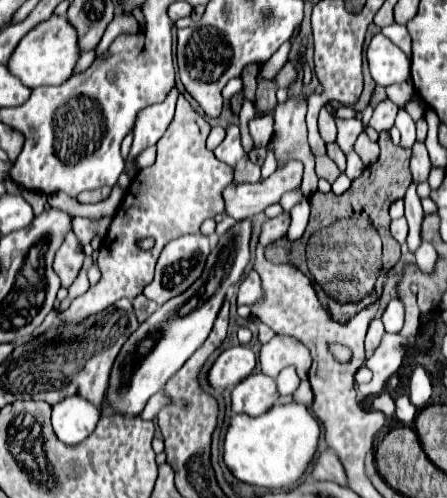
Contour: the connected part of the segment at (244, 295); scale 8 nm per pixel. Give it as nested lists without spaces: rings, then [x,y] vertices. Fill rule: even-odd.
[[[251,270],[245,280],[241,282],[241,288],[239,288],[239,296],[237,296],[237,304],[243,306],[243,304],[255,304],[257,300],[261,300],[263,296],[263,288],[261,288],[261,278],[257,276],[255,270]]]

